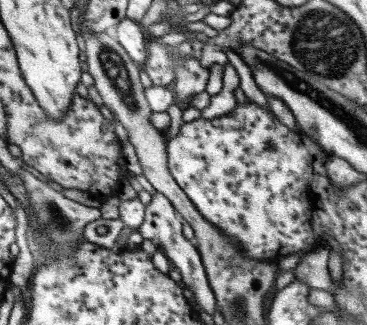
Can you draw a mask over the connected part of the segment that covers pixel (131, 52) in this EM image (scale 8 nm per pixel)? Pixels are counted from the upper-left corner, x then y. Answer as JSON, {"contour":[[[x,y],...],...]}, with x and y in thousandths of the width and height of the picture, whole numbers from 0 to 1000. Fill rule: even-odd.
{"contour":[[[338,49],[327,68],[316,71],[311,86],[316,129],[346,160],[346,169],[373,197],[387,200],[398,178],[401,108],[395,89],[376,80],[368,65]]]}

